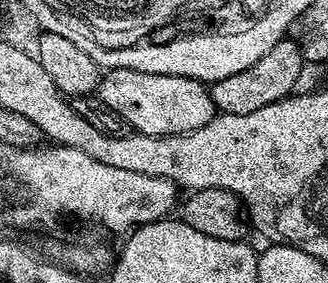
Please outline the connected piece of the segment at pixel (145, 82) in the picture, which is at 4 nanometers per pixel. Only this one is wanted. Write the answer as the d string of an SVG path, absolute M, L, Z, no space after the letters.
M113 69L100 78L97 98L105 101L105 105L117 113L117 117L125 120L132 132L141 135L189 133L193 129L201 129L201 125L209 125L211 118L217 114L208 84L192 79L190 75L177 77L165 73L137 73L137 69Z

